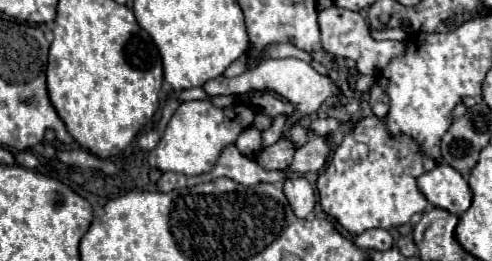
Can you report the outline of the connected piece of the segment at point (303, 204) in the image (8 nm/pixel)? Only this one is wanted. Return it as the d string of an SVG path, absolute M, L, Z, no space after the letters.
M291 177L285 181L283 191L297 217L309 217L315 207L315 189L305 177Z

